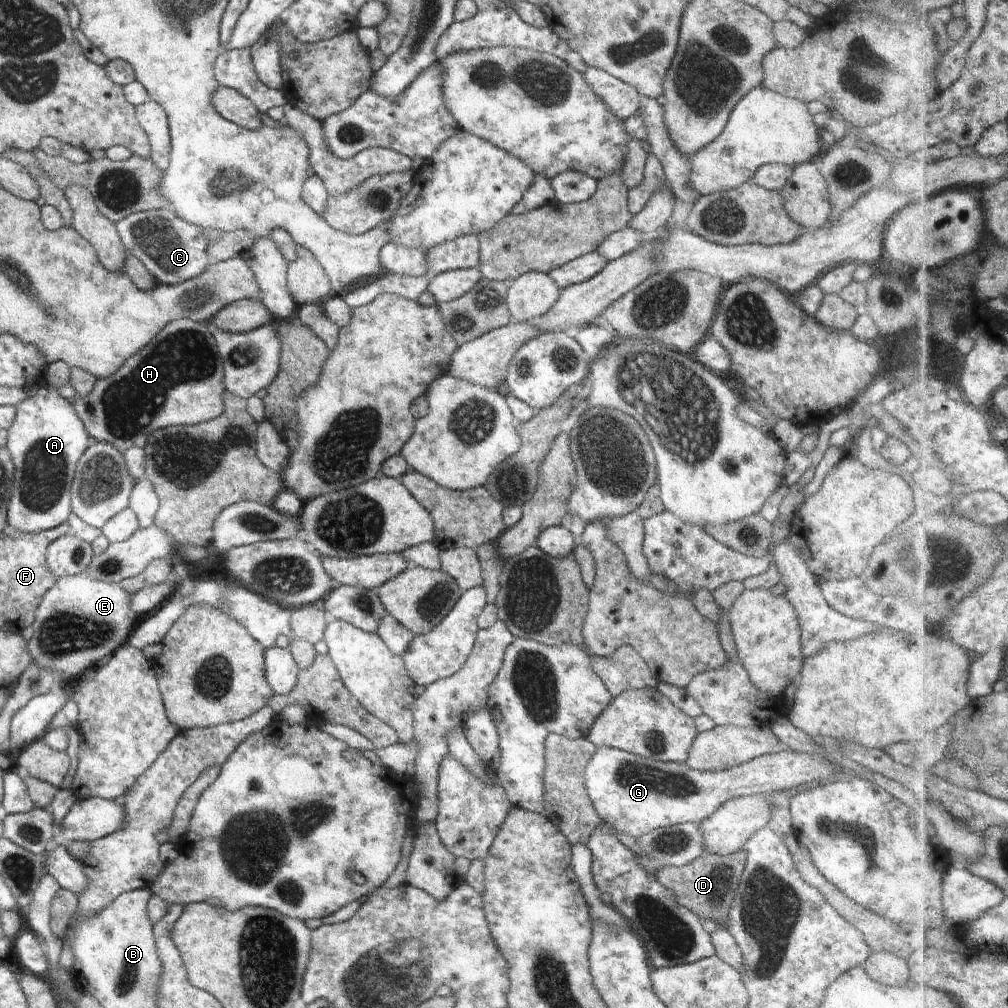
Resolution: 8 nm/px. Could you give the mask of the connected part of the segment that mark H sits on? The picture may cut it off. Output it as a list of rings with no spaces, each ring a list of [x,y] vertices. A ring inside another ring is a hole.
[[[178,319],[168,323],[139,353],[127,361],[112,376],[98,380],[90,394],[76,398],[73,404],[92,441],[107,442],[122,452],[130,447],[143,448],[154,430],[168,426],[188,426],[218,418],[225,409],[224,367],[207,322]]]

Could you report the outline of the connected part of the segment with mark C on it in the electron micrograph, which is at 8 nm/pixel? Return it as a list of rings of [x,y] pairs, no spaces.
[[[154,209],[131,214],[115,223],[128,253],[136,255],[158,283],[177,285],[193,279],[208,268],[208,239],[201,226],[186,222],[174,211]]]

